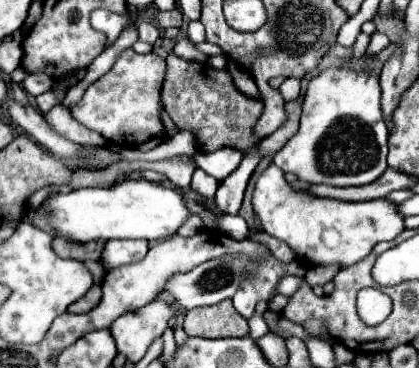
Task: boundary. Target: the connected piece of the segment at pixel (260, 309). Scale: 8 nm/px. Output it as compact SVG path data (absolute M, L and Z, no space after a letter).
M259 302L259 304L257 304L257 310L255 310L255 314L253 314L253 318L249 320L249 328L251 328L249 336L251 336L253 340L259 340L261 336L265 336L265 334L269 332L267 322L263 320L263 312L265 312L265 310L267 310L267 302Z

